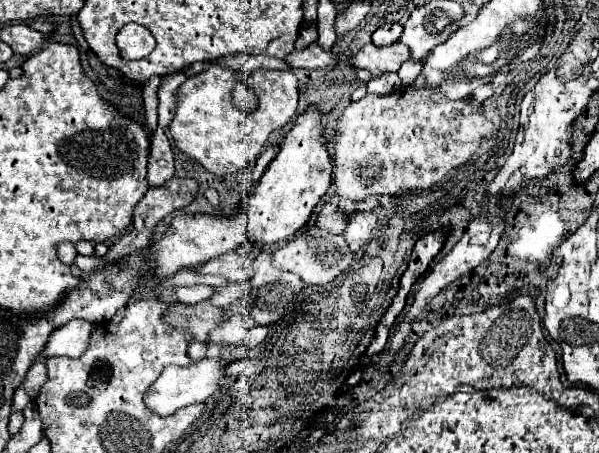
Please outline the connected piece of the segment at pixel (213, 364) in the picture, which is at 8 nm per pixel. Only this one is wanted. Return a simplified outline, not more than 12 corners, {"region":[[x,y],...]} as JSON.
{"region":[[220,359],[166,367],[144,405],[168,417],[204,403],[224,375]]}

